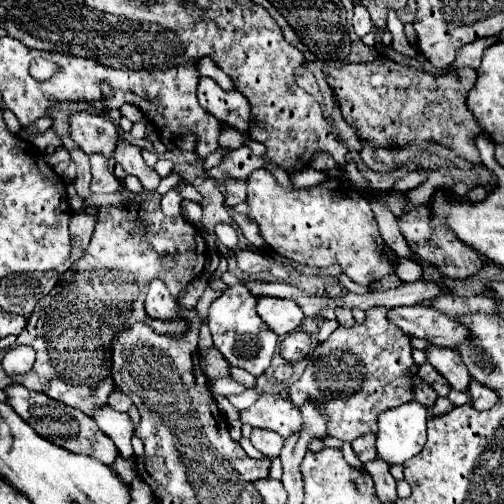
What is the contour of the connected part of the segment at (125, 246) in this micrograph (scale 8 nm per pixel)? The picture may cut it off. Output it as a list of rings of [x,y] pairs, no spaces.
[[[128,192],[128,204],[126,206],[100,206],[98,210],[98,224],[92,234],[90,246],[84,252],[84,256],[62,274],[58,284],[52,288],[52,292],[42,298],[32,316],[26,322],[26,328],[18,336],[16,344],[26,344],[36,350],[36,364],[30,370],[30,374],[18,378],[20,384],[24,384],[30,390],[42,392],[58,402],[64,402],[86,416],[94,418],[96,408],[108,406],[108,396],[116,390],[116,384],[112,380],[112,344],[118,334],[136,322],[146,322],[160,334],[168,334],[174,338],[182,338],[188,324],[185,320],[152,320],[146,314],[144,298],[148,292],[148,284],[152,278],[166,278],[166,272],[162,270],[162,256],[168,254],[176,260],[176,278],[196,278],[206,264],[206,242],[200,236],[198,228],[190,224],[186,218],[176,216],[168,218],[160,210],[160,194],[148,192],[148,196],[138,196]]]

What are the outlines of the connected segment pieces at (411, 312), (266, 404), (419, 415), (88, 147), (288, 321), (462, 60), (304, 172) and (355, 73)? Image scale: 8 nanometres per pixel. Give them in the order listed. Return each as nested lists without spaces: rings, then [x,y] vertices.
[[[398,306],[390,310],[390,320],[398,324],[398,328],[406,330],[410,336],[426,338],[434,346],[456,350],[470,336],[466,336],[466,326],[454,322],[452,318],[440,314],[436,308],[422,306]]]
[[[262,392],[260,400],[254,406],[240,410],[240,422],[274,430],[284,438],[302,428],[298,408],[288,398],[282,398],[276,392]]]
[[[416,400],[390,408],[378,416],[376,450],[388,464],[404,464],[426,444],[428,408]]]
[[[74,112],[70,116],[70,138],[80,146],[86,154],[104,154],[112,158],[116,148],[116,126],[104,116],[90,112]]]
[[[260,296],[256,304],[256,312],[266,322],[266,326],[274,330],[278,336],[296,330],[300,320],[304,318],[304,312],[294,300],[272,298],[272,296]]]
[[[482,38],[482,40],[474,40],[474,42],[458,48],[456,60],[452,66],[478,66],[484,48],[488,48],[494,42],[496,42],[496,38]]]
[[[306,166],[302,170],[298,170],[294,176],[292,176],[292,182],[296,188],[310,188],[313,186],[318,186],[326,180],[326,172],[324,170],[316,170],[316,168],[311,168]]]
[[[376,58],[370,64],[346,64],[340,68],[334,68],[328,72],[328,84],[336,94],[336,100],[340,104],[340,110],[350,126],[356,128],[356,134],[360,138],[372,140],[376,146],[402,146],[402,140],[434,140],[440,144],[450,146],[456,150],[458,156],[478,164],[478,148],[476,148],[476,136],[482,132],[478,128],[478,122],[474,116],[470,116],[470,110],[464,104],[466,92],[472,88],[472,82],[476,80],[474,68],[456,68],[448,74],[434,76],[422,70],[414,70],[408,66],[402,66],[388,58]]]

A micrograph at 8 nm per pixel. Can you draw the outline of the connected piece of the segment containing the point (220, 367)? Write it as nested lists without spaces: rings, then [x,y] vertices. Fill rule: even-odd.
[[[210,346],[208,350],[200,352],[200,368],[210,380],[228,378],[230,364],[224,360],[224,356],[218,352],[216,346]]]

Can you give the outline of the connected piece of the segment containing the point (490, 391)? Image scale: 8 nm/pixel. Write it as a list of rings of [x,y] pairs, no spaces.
[[[472,380],[470,382],[470,396],[474,398],[474,408],[476,410],[490,410],[492,406],[496,406],[500,402],[500,396],[494,388]]]

